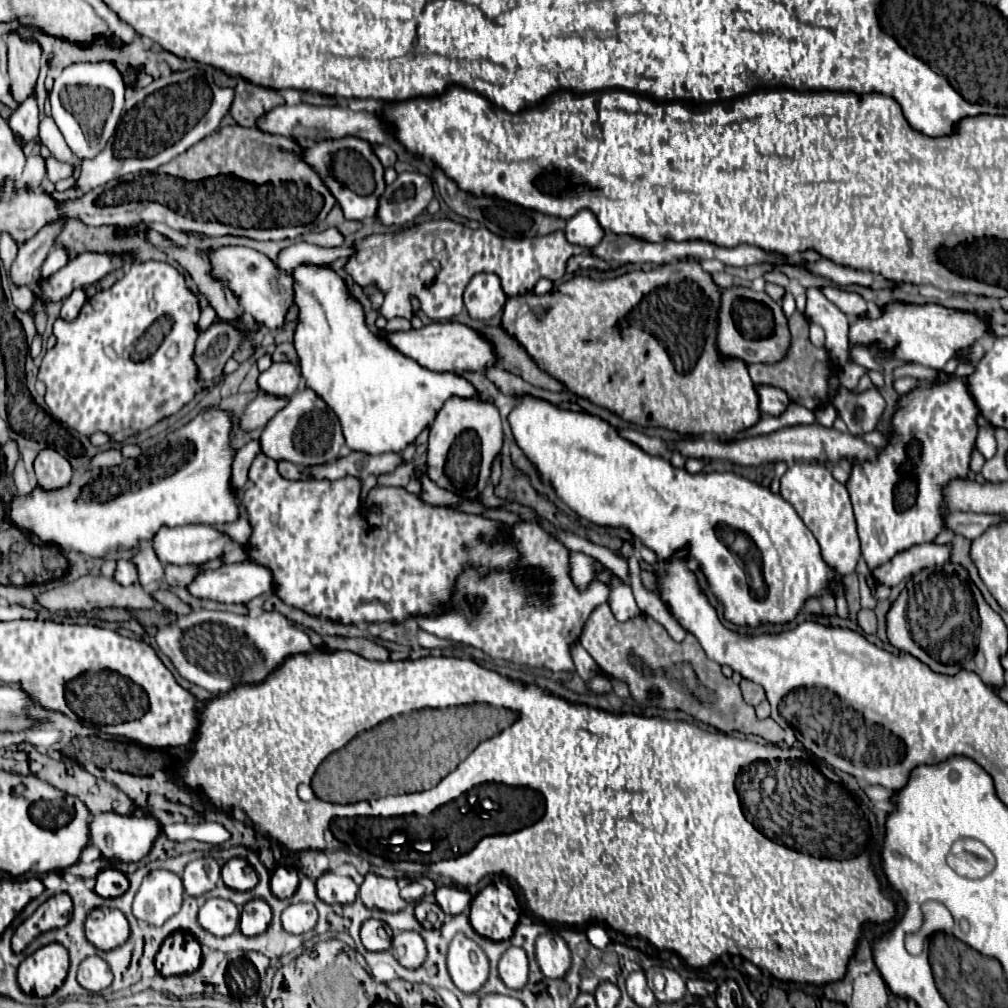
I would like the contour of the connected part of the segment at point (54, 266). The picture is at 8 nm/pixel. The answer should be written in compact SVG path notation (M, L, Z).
M56 246L54 250L47 256L43 267L41 267L41 275L47 277L49 273L55 273L57 269L61 269L68 262L68 253L64 247Z

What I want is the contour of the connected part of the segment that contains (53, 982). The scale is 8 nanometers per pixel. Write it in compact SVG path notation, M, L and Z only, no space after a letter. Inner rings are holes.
M59 943L45 945L29 955L17 970L17 981L27 995L49 997L67 977L69 955Z

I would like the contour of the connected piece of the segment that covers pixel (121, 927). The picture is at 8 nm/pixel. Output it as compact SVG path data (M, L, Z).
M103 909L103 913L103 919L87 917L85 933L99 951L111 951L129 939L131 929L127 917L119 909Z

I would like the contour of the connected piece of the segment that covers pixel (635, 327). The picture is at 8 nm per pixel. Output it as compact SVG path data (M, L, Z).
M677 261L673 265L665 265L653 271L631 271L627 275L615 277L615 279L605 279L605 281L593 281L589 277L573 277L569 281L563 281L553 287L553 291L545 295L535 295L535 293L525 293L517 297L509 297L503 309L501 317L501 327L511 335L523 351L551 377L555 377L567 391L589 399L591 403L605 407L619 415L621 419L641 425L641 427L665 427L673 429L681 435L715 435L715 437L727 437L733 433L741 433L745 429L751 429L759 419L761 419L761 409L759 409L759 395L757 389L747 373L747 365L737 359L727 359L721 361L717 349L715 349L715 339L717 339L717 305L719 305L719 287L711 281L711 275L701 269L699 263L693 261Z

